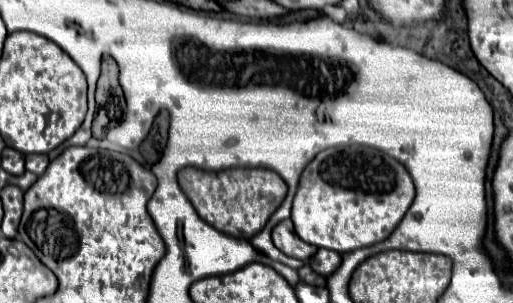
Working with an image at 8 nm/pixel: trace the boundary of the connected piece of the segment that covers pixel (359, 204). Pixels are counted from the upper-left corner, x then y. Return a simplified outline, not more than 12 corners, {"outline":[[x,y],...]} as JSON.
{"outline":[[369,146],[319,152],[291,220],[345,254],[385,240],[411,176]]}

